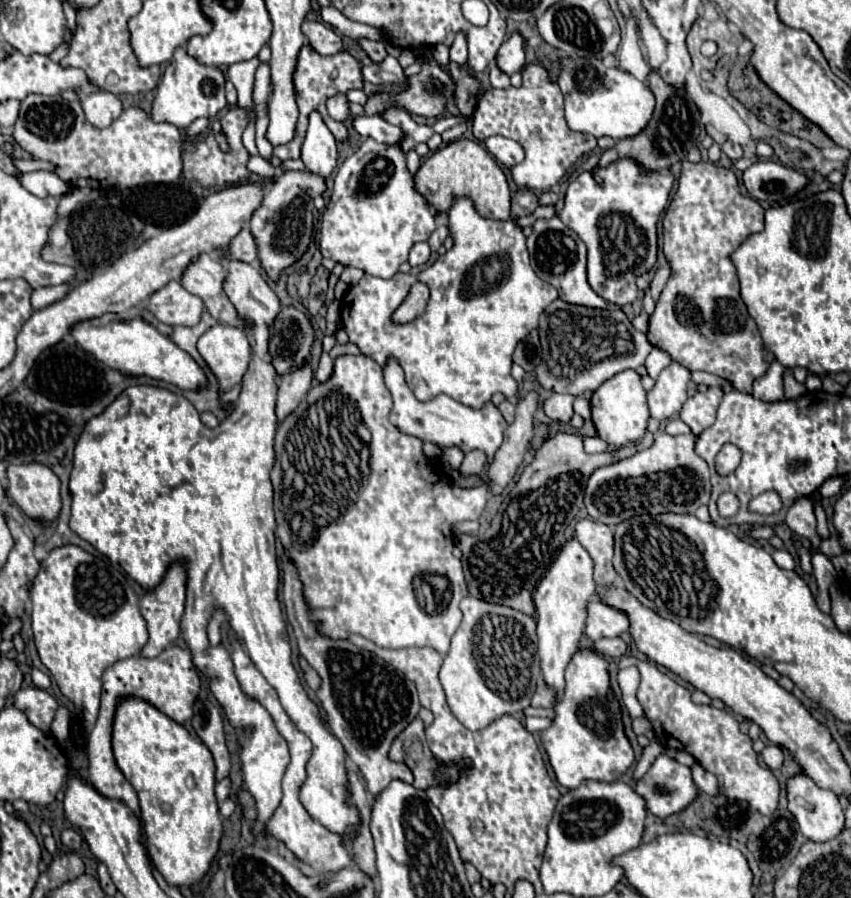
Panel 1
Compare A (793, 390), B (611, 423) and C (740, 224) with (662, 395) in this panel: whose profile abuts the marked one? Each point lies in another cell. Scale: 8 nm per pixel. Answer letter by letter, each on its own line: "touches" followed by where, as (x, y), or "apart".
A: apart
B: touches (647, 404)
C: touches (682, 366)

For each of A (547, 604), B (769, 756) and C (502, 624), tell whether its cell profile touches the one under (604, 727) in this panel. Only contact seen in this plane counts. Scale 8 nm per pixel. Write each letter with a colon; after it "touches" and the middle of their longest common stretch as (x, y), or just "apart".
A: touches (564, 678)
B: apart
C: touches (534, 691)

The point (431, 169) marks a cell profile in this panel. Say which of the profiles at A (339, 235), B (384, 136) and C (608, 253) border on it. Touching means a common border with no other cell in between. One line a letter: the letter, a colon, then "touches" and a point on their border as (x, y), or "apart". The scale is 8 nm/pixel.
A: touches (422, 194)
B: apart
C: apart

